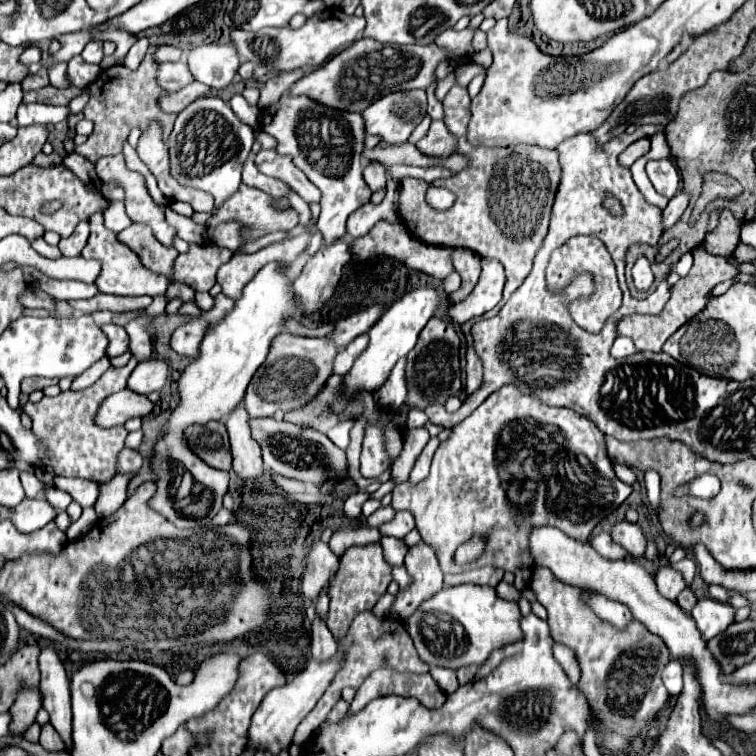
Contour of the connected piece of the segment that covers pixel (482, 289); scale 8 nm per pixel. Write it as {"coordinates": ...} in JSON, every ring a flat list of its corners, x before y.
{"coordinates":[[481,261,483,271,475,289,467,295,467,301,455,303,455,309,449,309,449,319,455,323,465,323,471,317,479,317,491,311,501,301,505,273,499,261]]}

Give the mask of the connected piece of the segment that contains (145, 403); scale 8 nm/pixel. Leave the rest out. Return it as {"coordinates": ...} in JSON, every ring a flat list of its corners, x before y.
{"coordinates":[[123,389,119,393,113,393,103,401,99,407,99,425,113,427,113,425,125,425,125,421,133,417,145,417,153,411,153,403,145,395,137,395,131,389]]}

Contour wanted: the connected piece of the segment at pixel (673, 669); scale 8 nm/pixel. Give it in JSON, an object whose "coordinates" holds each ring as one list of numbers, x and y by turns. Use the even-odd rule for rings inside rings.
{"coordinates":[[675,659,669,661,669,665,663,671,663,683,665,683,669,695,677,697,681,693,681,689,683,689,683,667,679,661,675,661]]}

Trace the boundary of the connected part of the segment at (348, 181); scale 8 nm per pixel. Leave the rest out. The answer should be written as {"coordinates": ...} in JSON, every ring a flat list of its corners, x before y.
{"coordinates":[[285,93,277,105,271,105,271,109,265,111,263,121,263,131,279,141,277,151,281,155,291,155,293,163,321,189,321,215,317,227,325,245,347,237,347,217,371,199,371,191,363,181,361,163,365,139,363,117,359,113,327,109,325,105,319,105,303,95,291,97]]}

